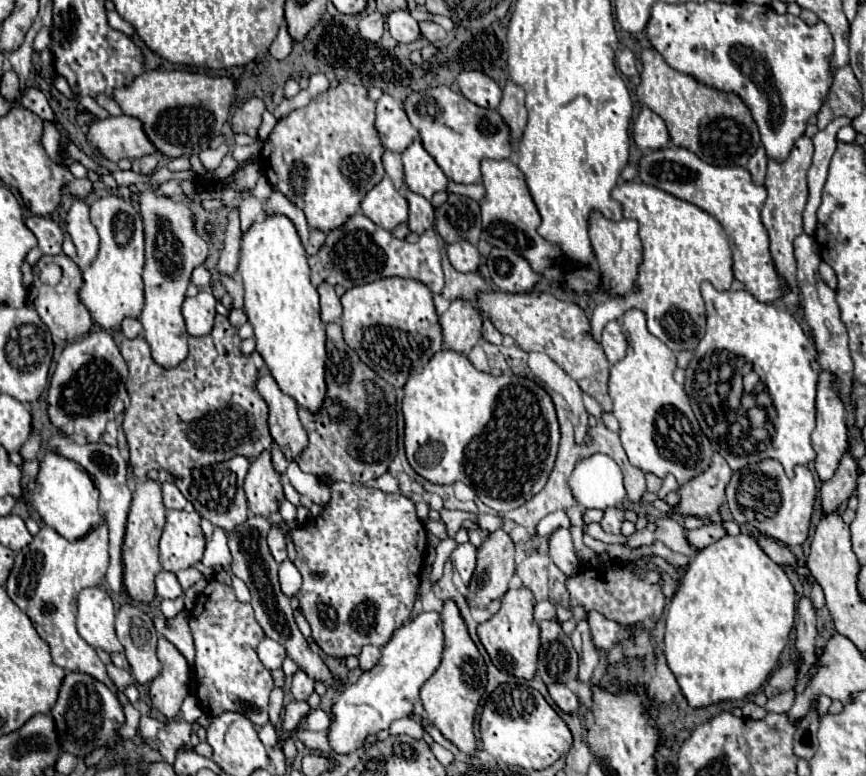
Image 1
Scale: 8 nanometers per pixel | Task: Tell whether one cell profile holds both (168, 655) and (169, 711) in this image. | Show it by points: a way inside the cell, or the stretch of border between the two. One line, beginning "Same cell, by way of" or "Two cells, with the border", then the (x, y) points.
Same cell, by way of (168, 683)

